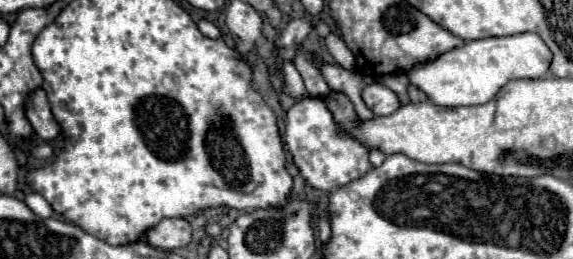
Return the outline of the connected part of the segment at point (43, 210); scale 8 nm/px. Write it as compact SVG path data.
M29 193L29 209L33 213L37 213L39 217L51 217L53 215L53 207L45 201L45 197L41 197L39 193Z

